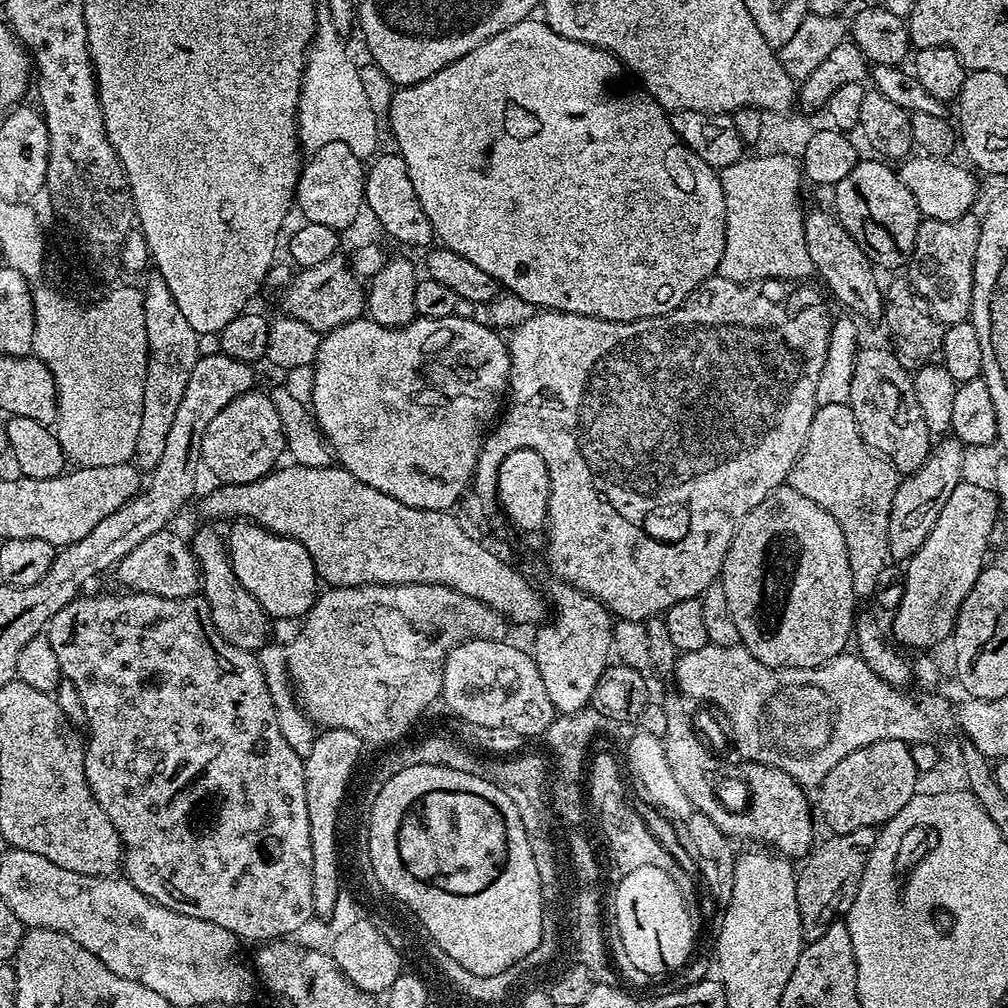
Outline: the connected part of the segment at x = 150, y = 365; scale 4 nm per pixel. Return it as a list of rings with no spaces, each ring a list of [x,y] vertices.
[[[152,274],[148,278],[143,291],[148,350],[147,376],[146,386],[143,388],[142,424],[139,427],[134,457],[136,467],[144,474],[150,474],[157,468],[162,453],[166,450],[166,439],[170,434],[171,424],[178,414],[179,403],[182,402],[186,386],[190,382],[192,370],[201,357],[198,350],[199,333],[183,317],[177,299],[170,293],[163,277]]]

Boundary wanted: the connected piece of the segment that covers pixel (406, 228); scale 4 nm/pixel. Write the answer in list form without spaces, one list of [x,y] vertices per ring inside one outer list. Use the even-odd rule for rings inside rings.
[[[392,150],[385,156],[379,156],[366,168],[364,202],[367,211],[376,215],[377,222],[384,227],[390,239],[400,244],[409,244],[412,248],[427,249],[433,243],[434,233],[430,218],[426,218],[426,210],[422,210],[422,202],[418,202],[418,194],[414,194],[414,182],[410,182],[410,170],[406,170],[406,162]]]

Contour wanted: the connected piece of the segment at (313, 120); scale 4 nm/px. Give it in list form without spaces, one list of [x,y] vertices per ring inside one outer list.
[[[317,3],[316,37],[312,39],[308,59],[304,62],[304,77],[296,111],[296,131],[305,153],[317,152],[330,142],[346,142],[354,154],[368,158],[377,151],[376,143],[380,140],[380,132],[376,129],[376,112],[372,109],[368,88],[355,62],[348,57],[344,44],[345,37],[339,36],[334,30],[327,3]]]

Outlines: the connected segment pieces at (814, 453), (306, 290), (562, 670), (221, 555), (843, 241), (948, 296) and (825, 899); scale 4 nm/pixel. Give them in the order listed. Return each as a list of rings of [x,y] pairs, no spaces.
[[[847,403],[817,407],[814,422],[810,422],[810,434],[806,434],[806,446],[802,446],[802,454],[796,459],[787,483],[798,494],[806,494],[810,502],[818,502],[842,526],[854,594],[858,598],[875,597],[878,574],[890,562],[888,527],[898,473],[891,462],[877,456],[860,437]]]
[[[343,255],[326,258],[318,266],[299,269],[282,288],[280,312],[285,316],[304,322],[321,334],[332,332],[351,320],[361,319],[366,312],[366,288],[352,271],[352,265]]]
[[[563,582],[553,585],[550,600],[560,609],[556,612],[552,628],[539,629],[541,632],[537,634],[532,648],[530,647],[530,655],[538,666],[538,674],[542,674],[546,695],[550,697],[557,713],[580,712],[591,705],[594,686],[598,686],[598,678],[602,678],[602,674],[608,669],[614,617],[602,602],[598,602],[593,596],[587,596],[582,590]]]
[[[204,527],[208,528],[200,528],[190,536],[190,547],[196,561],[200,563],[202,595],[210,606],[214,626],[218,626],[218,634],[222,634],[222,638],[226,638],[230,646],[238,646],[238,650],[256,654],[273,639],[274,621],[266,610],[262,610],[258,598],[254,598],[254,594],[250,594],[250,590],[246,590],[242,582],[238,582],[232,569],[232,560],[228,557],[225,537],[221,533],[219,536],[212,529],[215,527]]]
[[[809,211],[804,218],[806,234],[806,250],[810,254],[813,269],[824,279],[823,287],[830,293],[831,299],[849,308],[853,317],[861,316],[864,320],[879,321],[884,315],[884,297],[882,284],[876,281],[877,265],[854,242],[854,238],[846,231],[831,211]]]
[[[971,211],[957,220],[921,219],[912,258],[906,265],[907,279],[916,287],[916,293],[926,298],[936,319],[945,326],[962,322],[972,315],[974,266],[982,223],[981,217],[976,215]]]
[[[863,828],[829,835],[809,851],[804,864],[796,872],[796,897],[800,915],[800,932],[805,941],[817,940],[836,920],[849,910],[858,895],[864,867],[868,861],[868,851],[874,846],[877,829]]]

